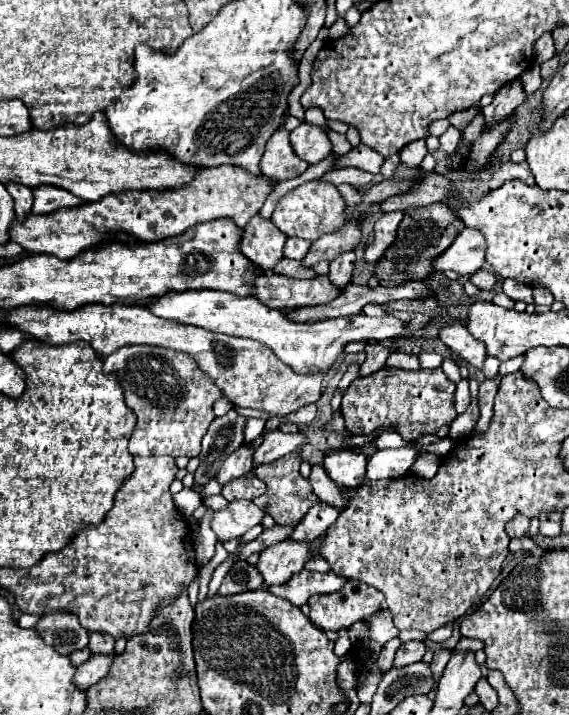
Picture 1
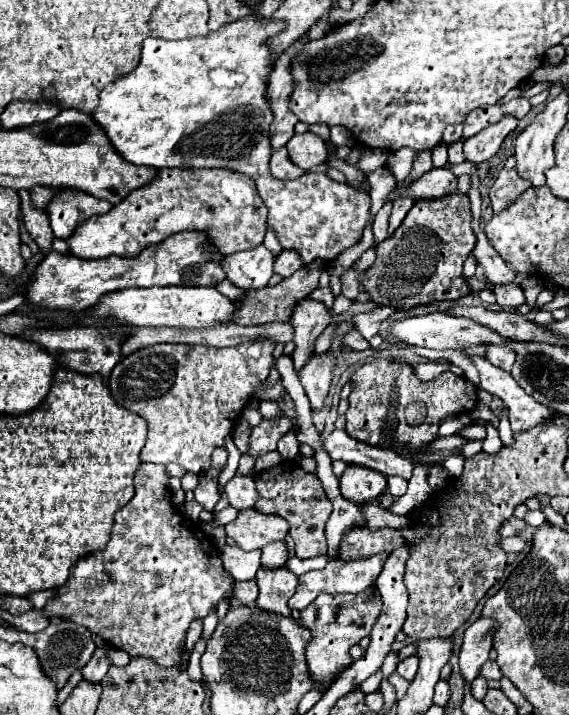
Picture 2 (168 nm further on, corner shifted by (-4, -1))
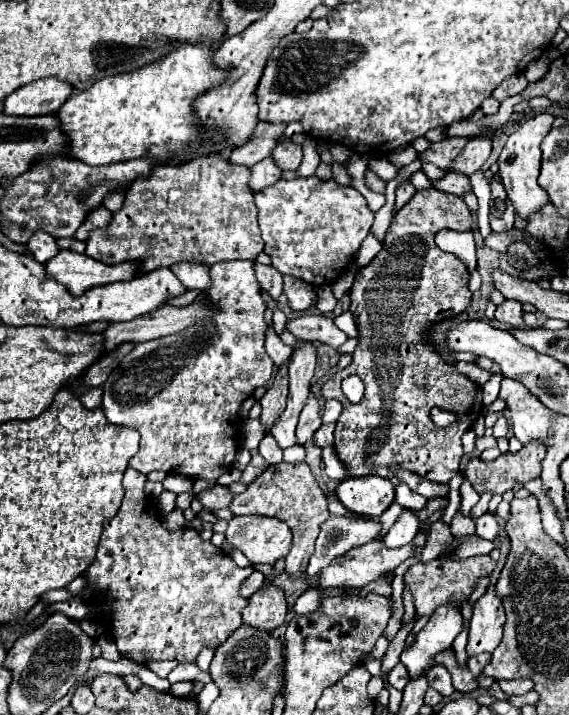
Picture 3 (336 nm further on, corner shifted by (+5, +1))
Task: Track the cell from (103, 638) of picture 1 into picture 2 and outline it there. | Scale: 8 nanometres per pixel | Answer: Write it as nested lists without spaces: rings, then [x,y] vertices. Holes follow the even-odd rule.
[[[104,643],[104,645],[100,645],[96,651],[94,651],[94,655],[92,655],[92,659],[86,663],[86,667],[82,669],[82,677],[84,679],[88,679],[88,681],[92,681],[92,683],[98,683],[98,681],[102,681],[102,677],[108,673],[108,669],[112,667],[112,663],[110,663],[110,659],[108,659],[108,651],[110,651],[110,645],[108,643]]]

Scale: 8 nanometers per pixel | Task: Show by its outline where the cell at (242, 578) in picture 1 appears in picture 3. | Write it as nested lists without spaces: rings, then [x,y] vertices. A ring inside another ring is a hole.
[[[255,571],[251,577],[247,577],[245,583],[243,583],[243,587],[241,587],[243,597],[251,597],[253,593],[257,593],[261,589],[261,585],[263,585],[263,579],[265,579],[265,575],[259,573],[259,571]]]

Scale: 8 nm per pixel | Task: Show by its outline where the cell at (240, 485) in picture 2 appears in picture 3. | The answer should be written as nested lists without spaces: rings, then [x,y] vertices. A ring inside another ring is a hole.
[[[213,485],[213,487],[209,487],[209,489],[201,491],[201,493],[197,493],[197,499],[199,499],[199,503],[201,503],[205,509],[215,511],[215,509],[227,507],[227,505],[231,503],[233,495],[231,495],[231,491],[229,491],[227,487]]]

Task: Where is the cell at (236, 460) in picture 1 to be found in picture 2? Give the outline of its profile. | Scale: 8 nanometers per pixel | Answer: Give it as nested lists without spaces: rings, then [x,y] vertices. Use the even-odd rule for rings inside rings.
[[[282,415],[282,419],[278,423],[268,423],[268,421],[262,421],[258,427],[252,429],[252,435],[250,435],[250,445],[248,445],[248,451],[246,455],[252,455],[254,459],[270,453],[276,449],[276,443],[278,439],[288,433],[288,429],[292,427],[292,421]]]

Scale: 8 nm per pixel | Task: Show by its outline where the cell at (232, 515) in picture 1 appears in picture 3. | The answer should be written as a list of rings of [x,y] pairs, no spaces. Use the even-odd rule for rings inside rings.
[[[243,515],[243,517],[233,517],[229,521],[227,541],[237,547],[241,553],[249,557],[251,563],[265,563],[265,565],[275,565],[277,559],[285,559],[287,553],[291,551],[291,529],[273,517],[261,517],[261,515]]]

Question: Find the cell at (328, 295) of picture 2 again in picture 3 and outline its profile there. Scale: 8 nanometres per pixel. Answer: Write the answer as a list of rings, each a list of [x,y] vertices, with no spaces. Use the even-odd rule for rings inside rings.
[[[287,275],[283,279],[285,279],[283,293],[287,295],[289,307],[293,311],[305,311],[315,303],[317,293],[315,293],[313,285],[307,285],[305,281],[299,281],[299,279],[295,281],[295,277],[287,277]]]

